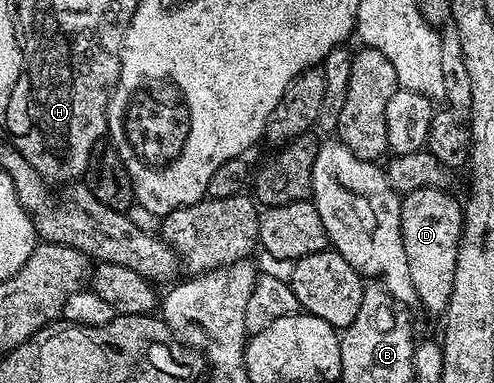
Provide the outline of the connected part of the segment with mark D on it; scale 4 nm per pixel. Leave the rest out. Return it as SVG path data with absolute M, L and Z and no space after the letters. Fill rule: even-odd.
M440 187L404 193L401 201L401 233L407 270L417 291L420 307L444 313L455 278L455 258L461 241L463 208Z

